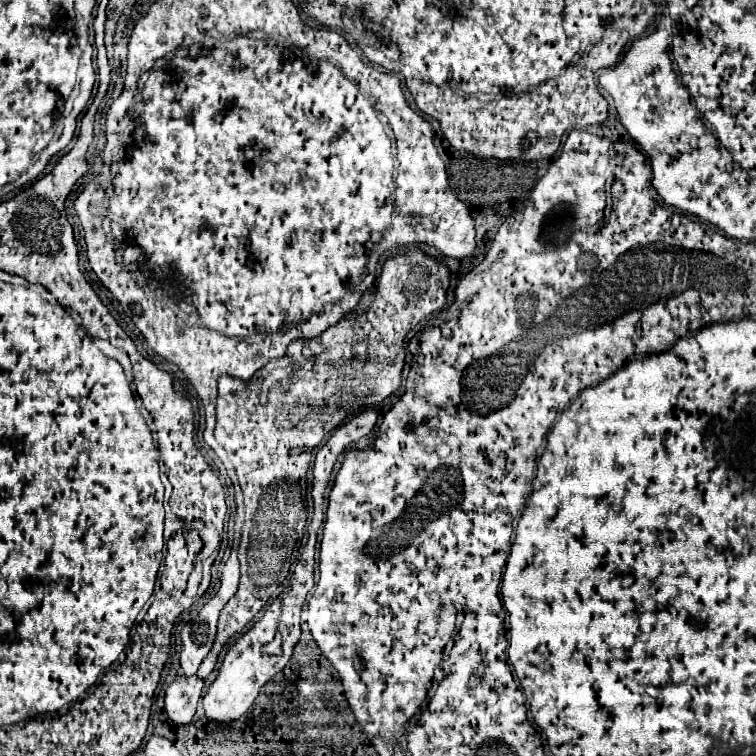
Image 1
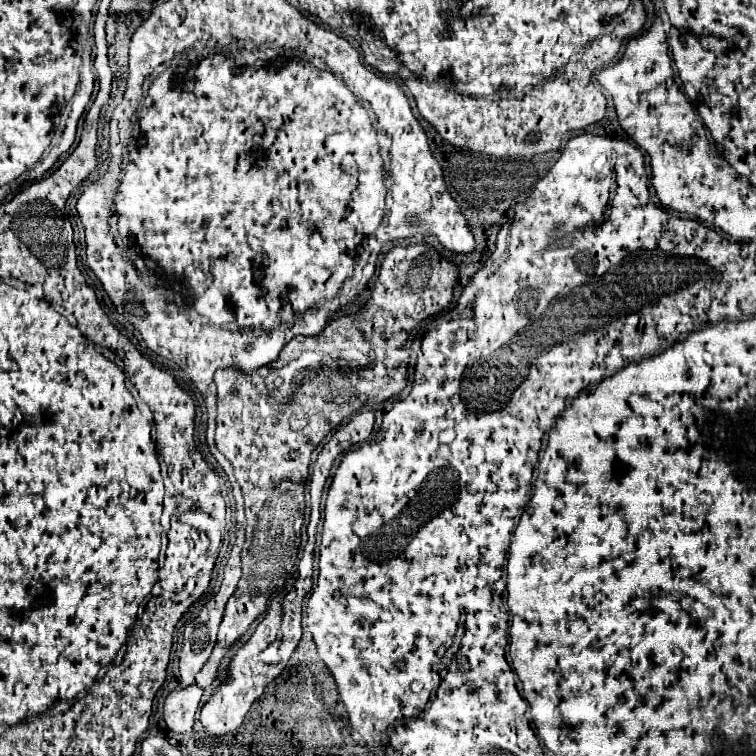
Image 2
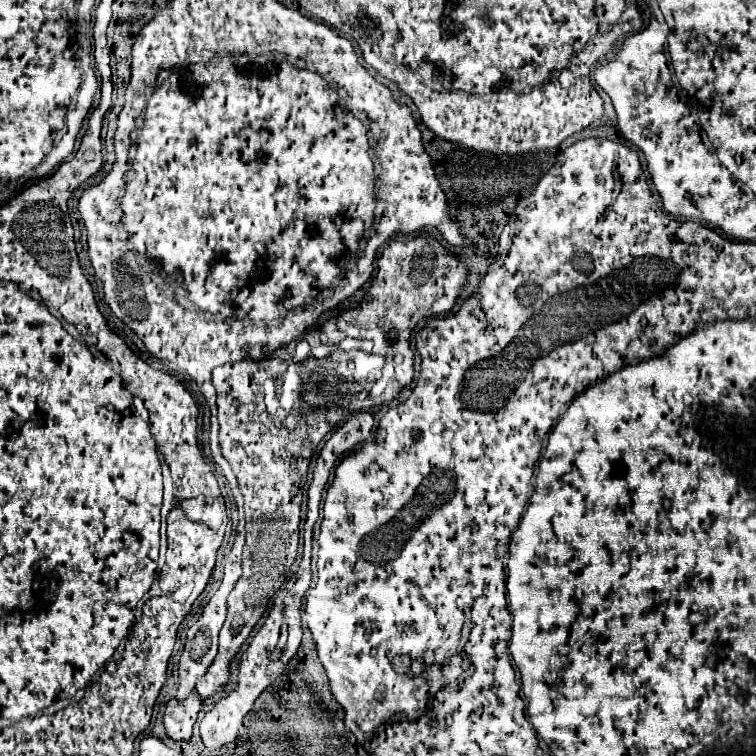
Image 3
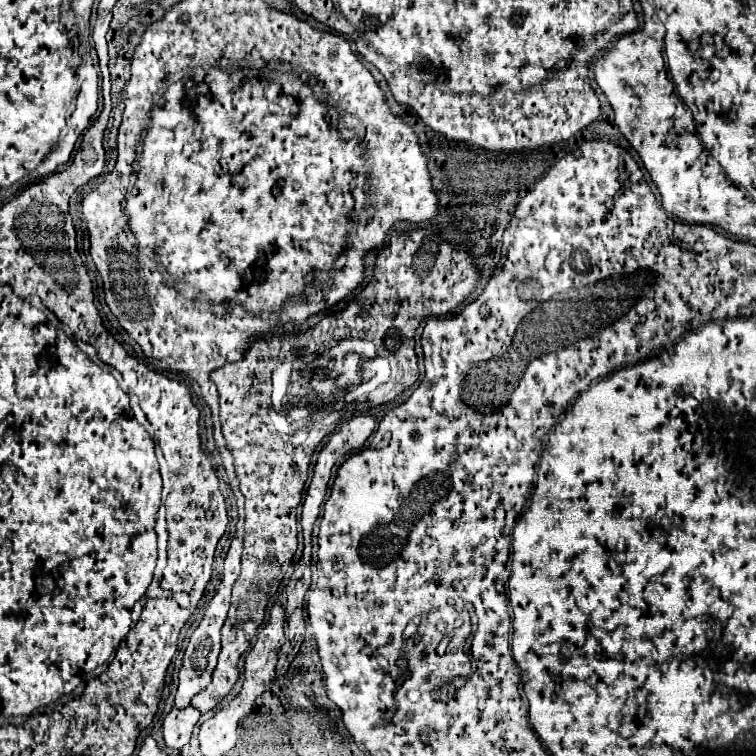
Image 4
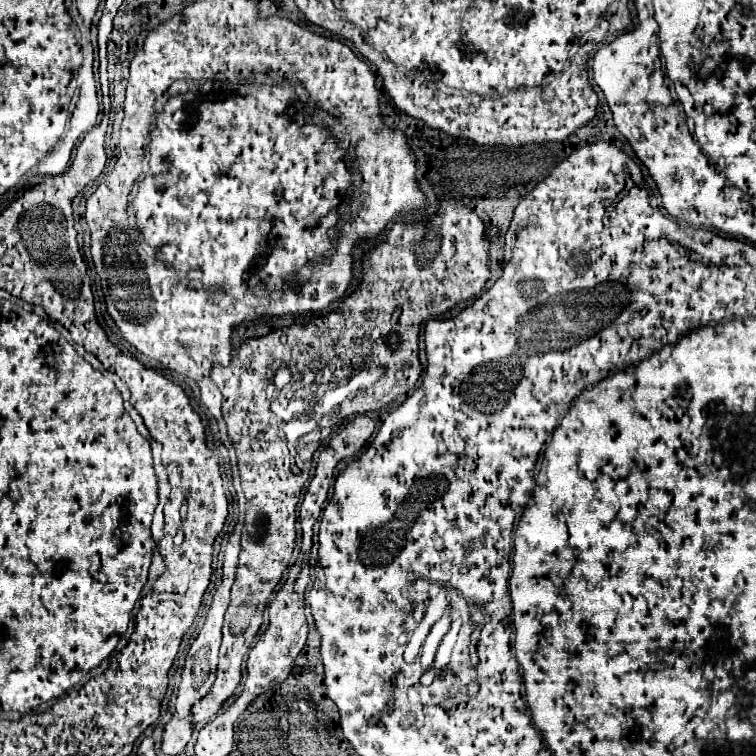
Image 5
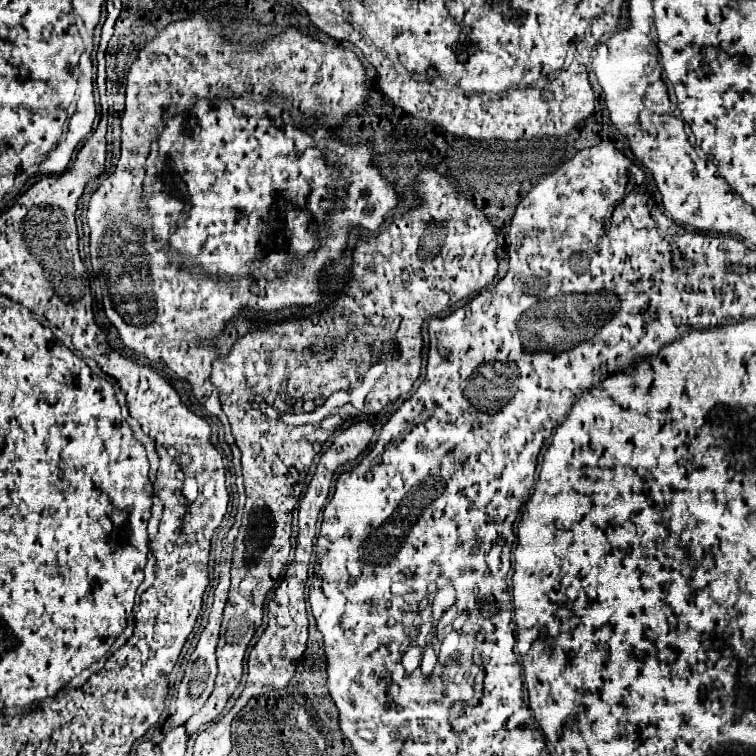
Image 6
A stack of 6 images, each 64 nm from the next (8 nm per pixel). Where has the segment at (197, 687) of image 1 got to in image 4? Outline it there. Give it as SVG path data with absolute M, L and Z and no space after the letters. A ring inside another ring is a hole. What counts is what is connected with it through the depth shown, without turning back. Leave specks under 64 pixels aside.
M188 706L186 710L172 708L172 712L164 718L164 724L162 724L166 748L180 750L182 746L186 746L190 742L190 736L198 718L200 718L200 712L192 706Z

